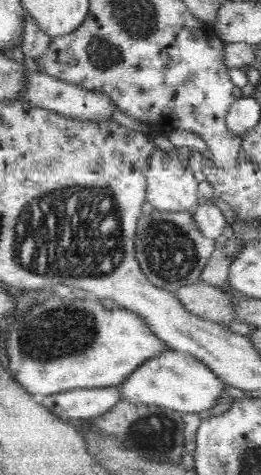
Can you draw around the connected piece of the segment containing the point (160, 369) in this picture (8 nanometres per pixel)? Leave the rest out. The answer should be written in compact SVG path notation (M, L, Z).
M174 349L164 351L160 357L146 361L119 387L122 390L122 399L139 404L167 407L181 414L198 414L212 407L218 411L231 401L231 396L226 393L228 384L215 374L210 366L192 354Z

